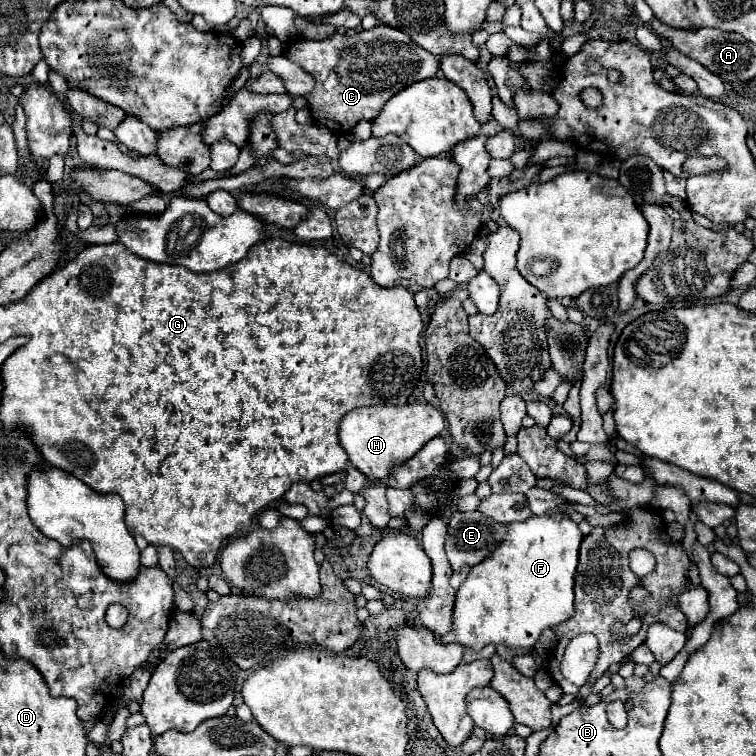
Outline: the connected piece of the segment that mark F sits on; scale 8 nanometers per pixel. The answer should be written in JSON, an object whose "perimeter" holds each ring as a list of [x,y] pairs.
{"perimeter":[[[541,514],[531,516],[523,522],[507,524],[507,536],[487,560],[471,568],[467,580],[457,590],[455,610],[453,610],[453,630],[439,640],[459,642],[473,650],[479,650],[487,644],[503,644],[509,648],[533,648],[539,634],[545,628],[553,628],[569,620],[575,612],[573,606],[573,576],[579,560],[579,544],[583,534],[567,514]]]}

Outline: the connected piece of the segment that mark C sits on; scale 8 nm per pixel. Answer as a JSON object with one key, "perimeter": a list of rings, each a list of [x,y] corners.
{"perimeter":[[[375,26],[371,30],[363,30],[355,36],[333,34],[327,40],[307,40],[307,38],[299,36],[295,42],[291,42],[285,48],[283,56],[289,58],[291,62],[299,64],[307,74],[311,74],[315,78],[313,92],[309,92],[305,96],[309,102],[311,118],[319,126],[329,128],[335,136],[345,136],[347,132],[351,132],[355,128],[355,124],[359,120],[373,120],[391,96],[395,96],[397,92],[401,92],[403,88],[411,86],[419,80],[433,78],[439,70],[439,58],[437,56],[419,48],[407,34],[403,34],[391,26]]]}

